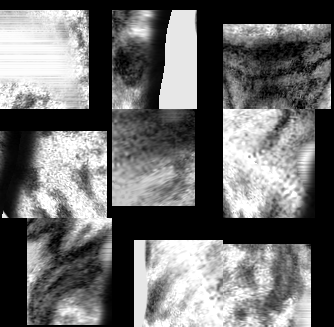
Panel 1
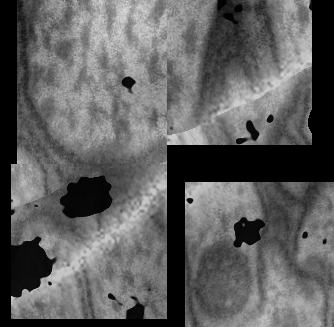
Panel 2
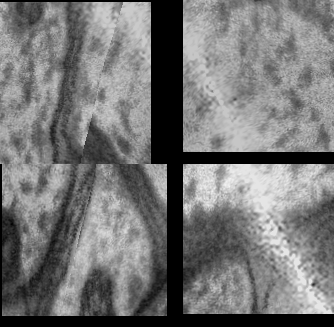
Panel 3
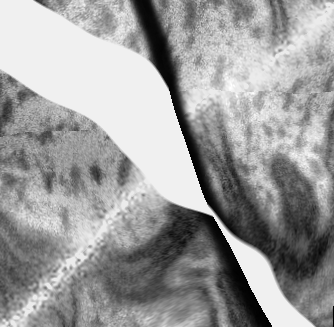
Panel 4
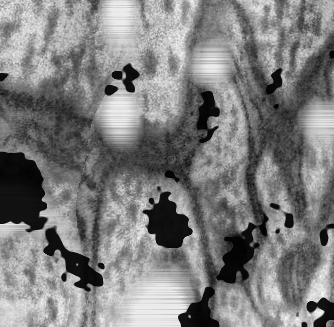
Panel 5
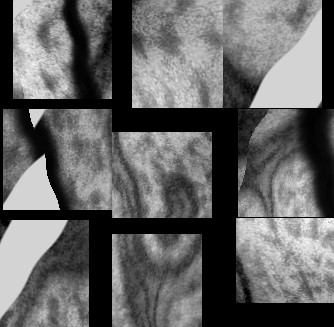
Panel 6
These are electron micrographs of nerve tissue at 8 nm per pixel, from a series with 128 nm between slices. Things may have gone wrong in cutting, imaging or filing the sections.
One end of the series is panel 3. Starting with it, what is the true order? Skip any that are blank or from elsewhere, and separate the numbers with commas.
3, 4, 6, 2, 1, 5

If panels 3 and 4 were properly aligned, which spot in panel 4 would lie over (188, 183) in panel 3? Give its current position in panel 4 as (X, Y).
(129, 235)

